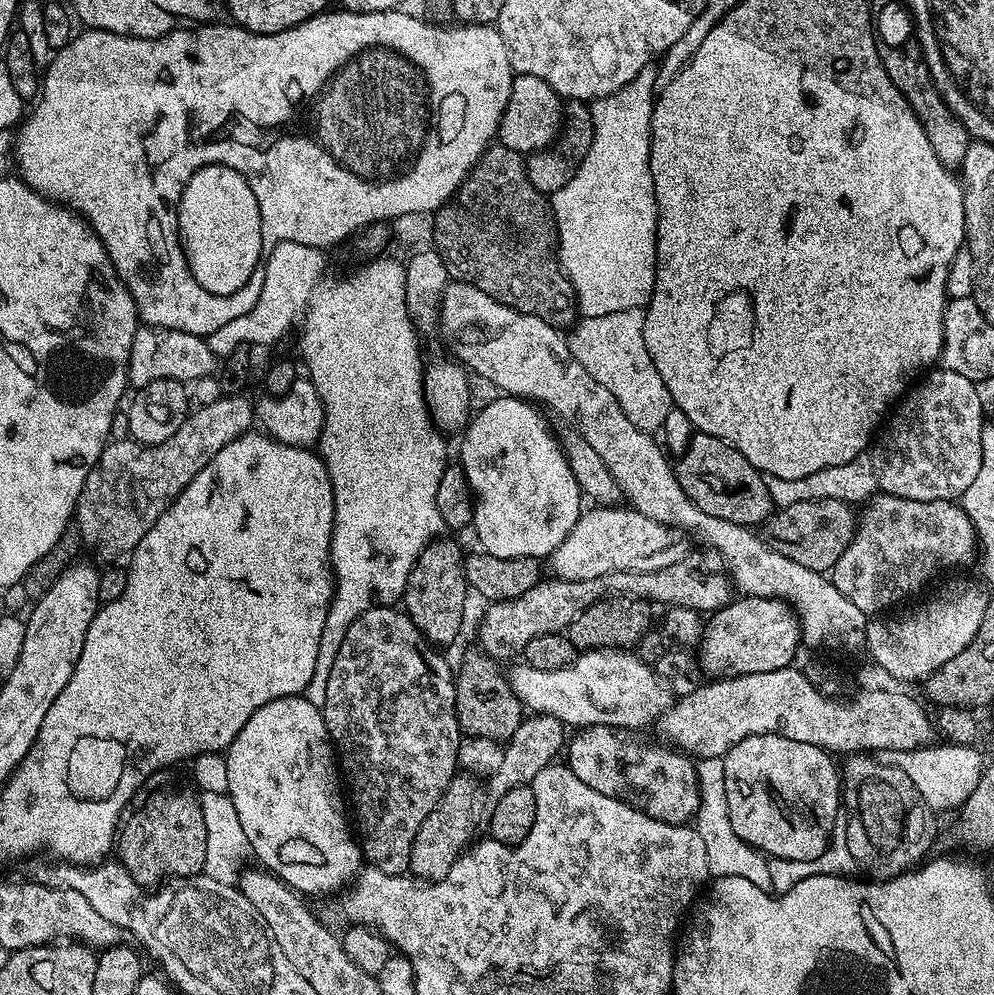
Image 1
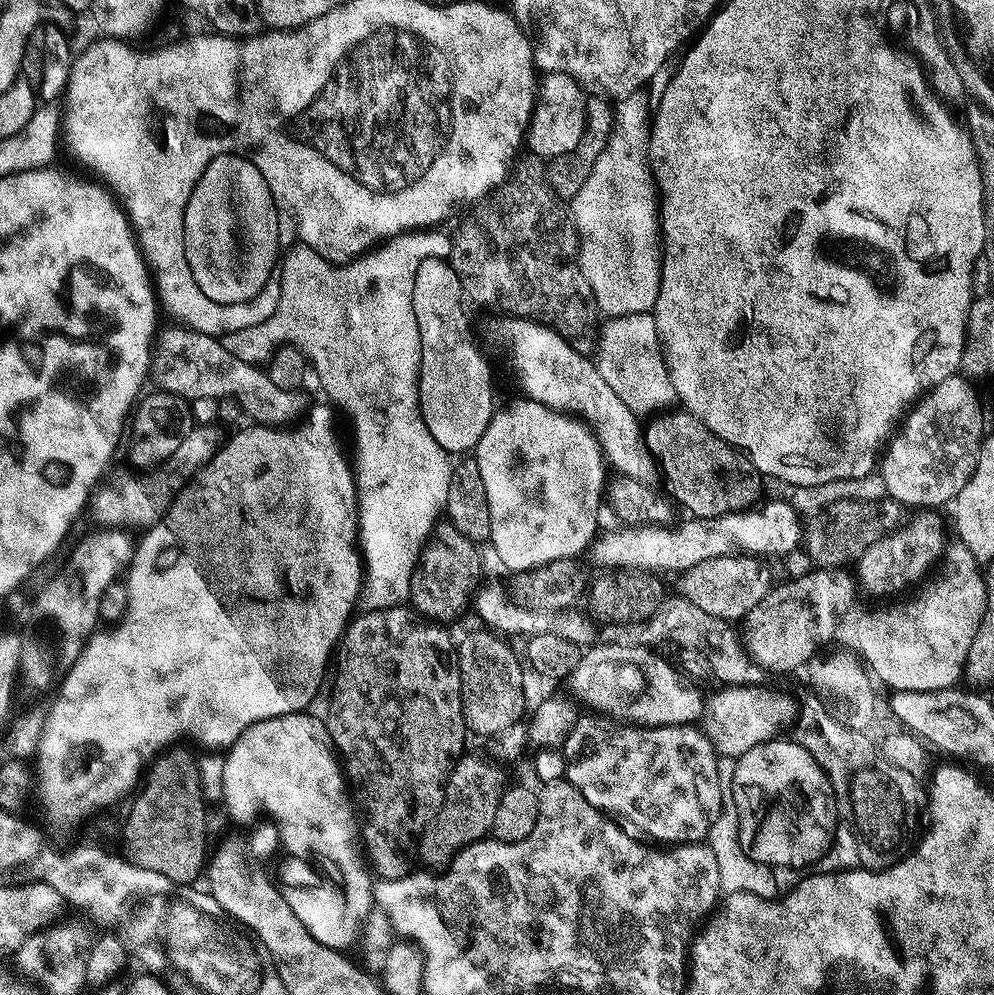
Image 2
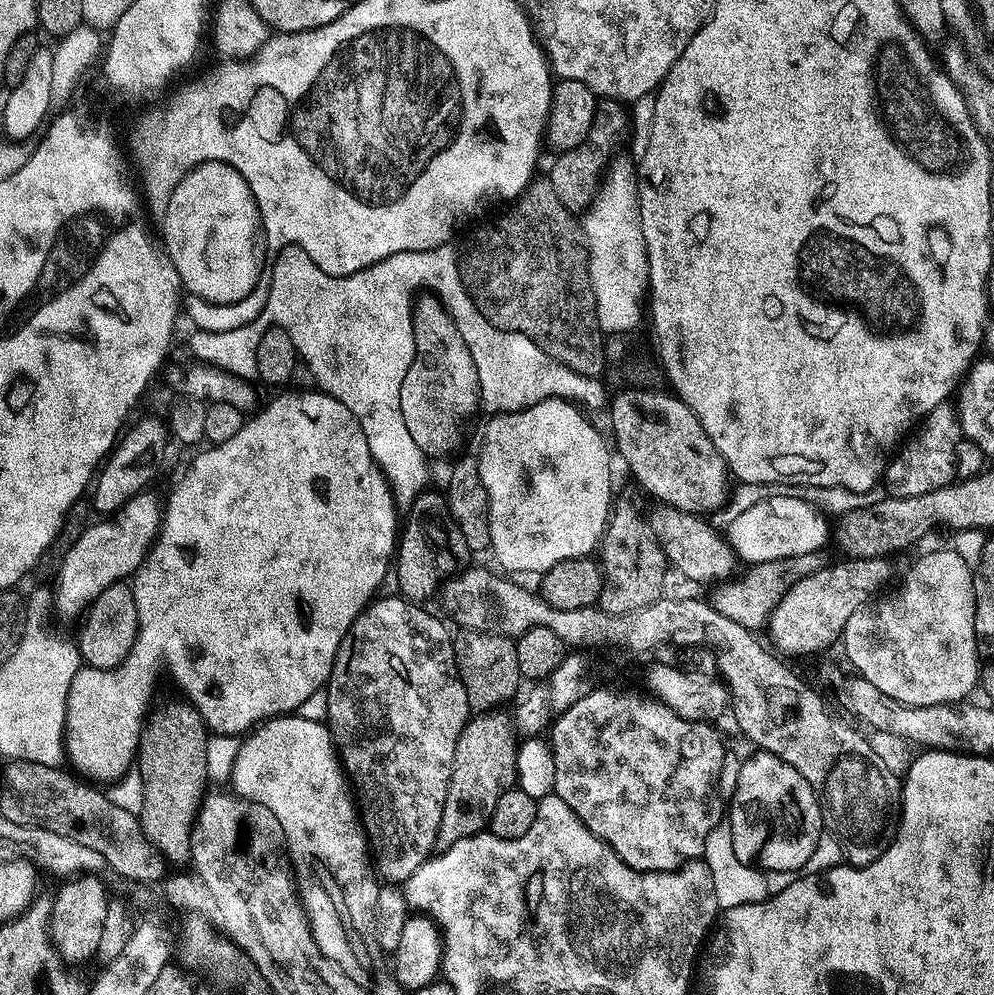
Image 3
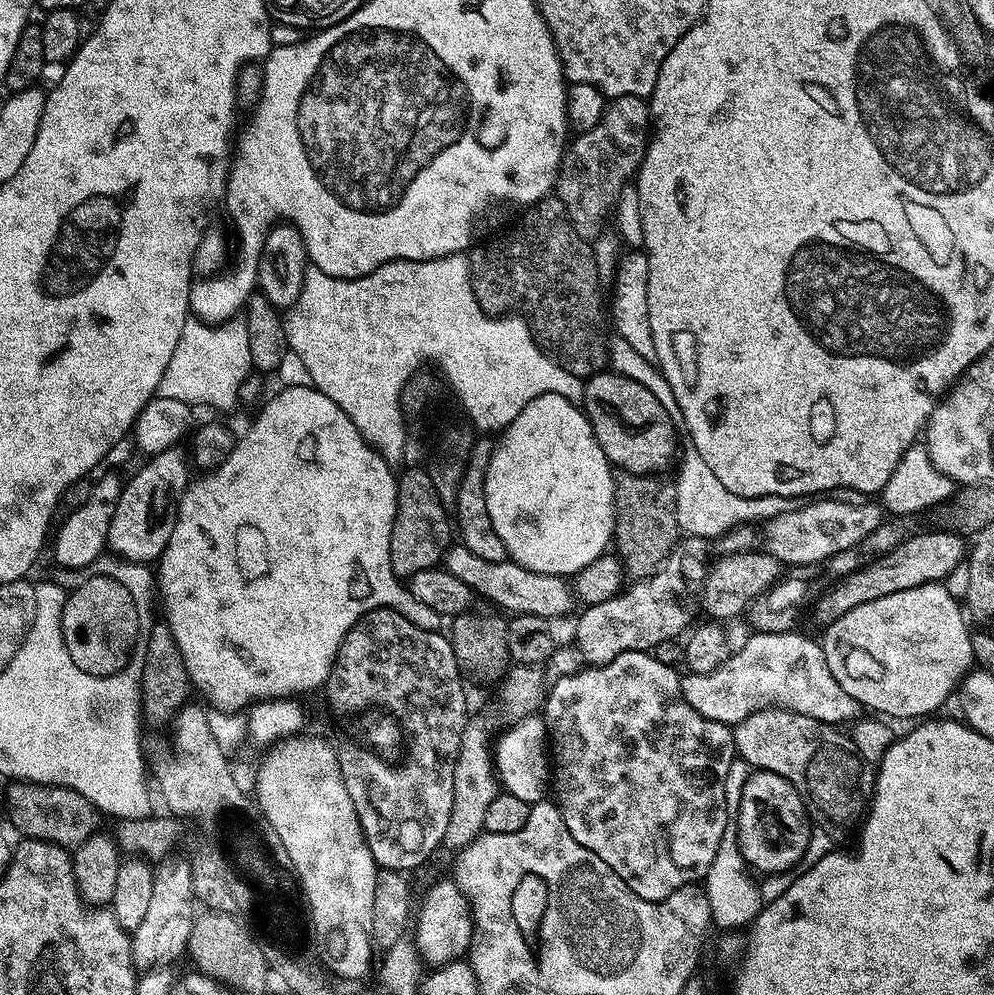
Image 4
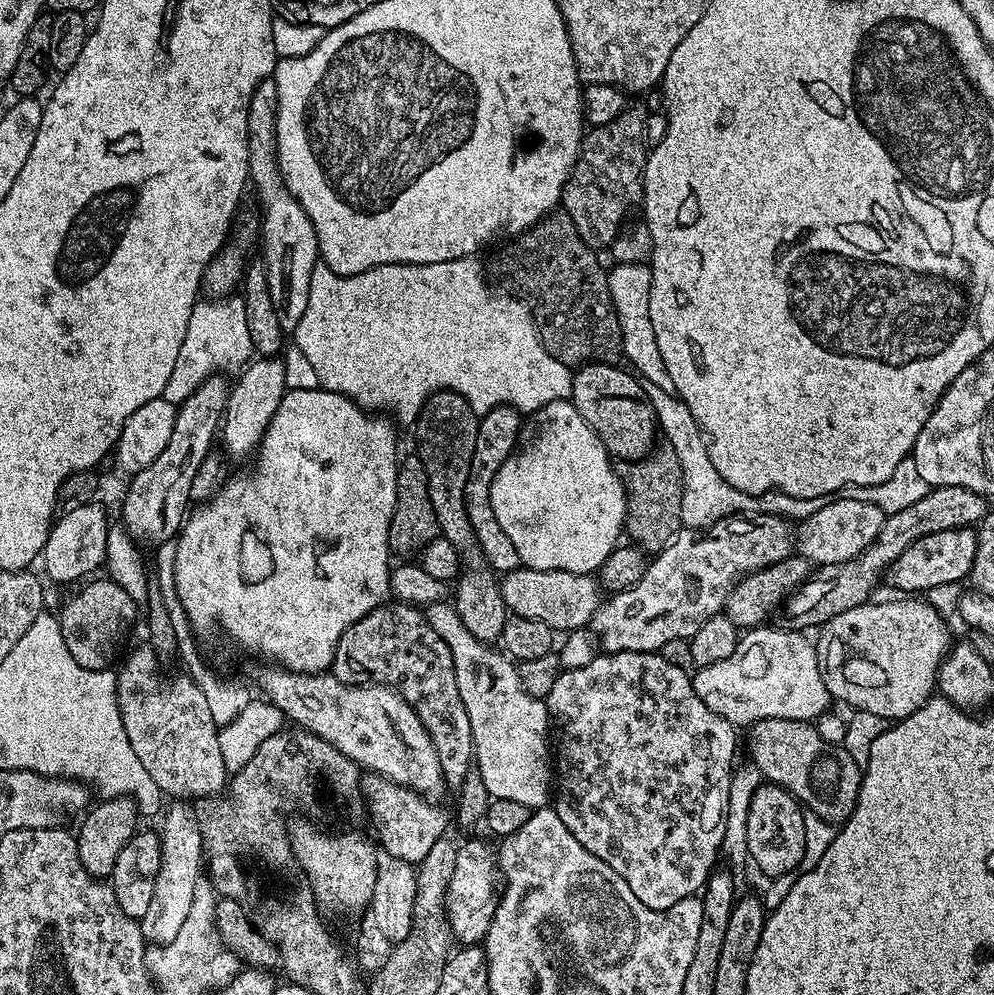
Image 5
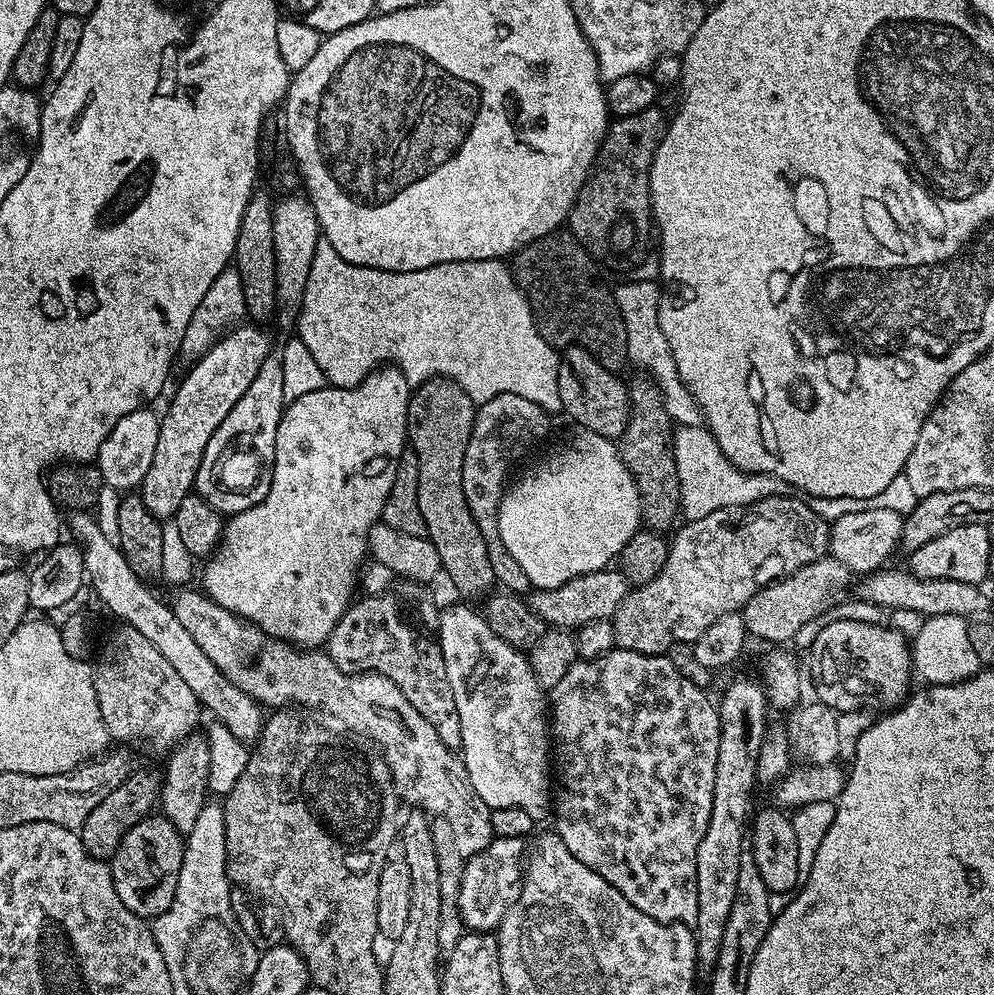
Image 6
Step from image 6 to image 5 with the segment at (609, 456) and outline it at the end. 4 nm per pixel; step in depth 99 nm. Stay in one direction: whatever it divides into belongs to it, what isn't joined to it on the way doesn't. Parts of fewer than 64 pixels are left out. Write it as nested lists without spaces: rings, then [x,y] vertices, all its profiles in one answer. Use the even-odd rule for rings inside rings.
[[[571,399],[550,402],[531,413],[529,420],[532,421],[529,424],[527,421],[523,425],[522,439],[519,441],[516,451],[510,453],[506,462],[502,462],[498,474],[494,474],[494,482],[490,486],[490,506],[494,506],[494,518],[498,518],[498,526],[502,526],[502,530],[506,530],[506,535],[510,537],[510,542],[514,542],[514,550],[518,550],[521,565],[538,570],[595,573],[606,562],[612,549],[617,547],[618,541],[621,539],[619,536],[622,536],[624,532],[624,511],[626,510],[624,488],[616,476],[613,457],[608,455],[598,434],[594,434],[594,430],[584,421],[582,414],[578,414]]]

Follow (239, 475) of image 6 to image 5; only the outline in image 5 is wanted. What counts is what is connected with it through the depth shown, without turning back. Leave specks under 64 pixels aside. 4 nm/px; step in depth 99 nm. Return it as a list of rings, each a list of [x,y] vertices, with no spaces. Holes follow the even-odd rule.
[[[259,357],[246,364],[239,376],[229,389],[220,428],[220,438],[221,441],[224,440],[223,447],[230,458],[242,458],[246,455],[249,457],[259,447],[269,422],[273,420],[274,411],[288,391],[284,360],[279,357]]]

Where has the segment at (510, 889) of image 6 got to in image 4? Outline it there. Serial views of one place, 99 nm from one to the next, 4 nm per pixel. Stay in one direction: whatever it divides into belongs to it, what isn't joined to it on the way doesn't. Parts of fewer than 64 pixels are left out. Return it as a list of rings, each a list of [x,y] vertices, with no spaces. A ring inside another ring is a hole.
[[[455,879],[442,880],[434,885],[424,896],[424,901],[419,901],[418,907],[414,912],[414,943],[421,961],[428,966],[439,966],[449,964],[461,959],[472,946],[472,910],[468,907],[468,899],[464,896],[459,883]]]

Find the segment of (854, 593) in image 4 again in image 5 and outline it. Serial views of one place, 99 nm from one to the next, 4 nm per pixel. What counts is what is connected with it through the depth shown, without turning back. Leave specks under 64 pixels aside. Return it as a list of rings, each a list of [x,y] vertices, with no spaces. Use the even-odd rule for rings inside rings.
[[[955,528],[954,530],[938,530],[938,534],[926,534],[926,538],[918,538],[914,546],[909,546],[903,554],[898,554],[887,570],[886,584],[897,588],[900,594],[928,594],[931,588],[944,588],[947,584],[956,584],[959,580],[967,581],[972,574],[974,554],[978,554],[976,532],[972,528]]]

